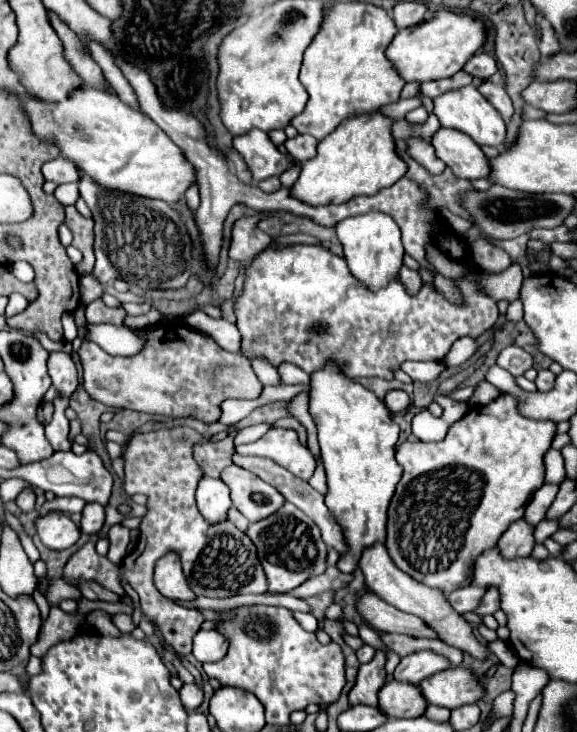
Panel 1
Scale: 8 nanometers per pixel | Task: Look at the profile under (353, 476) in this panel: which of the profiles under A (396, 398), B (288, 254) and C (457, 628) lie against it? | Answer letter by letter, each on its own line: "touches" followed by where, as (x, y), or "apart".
A: touches (386, 406)
B: touches (338, 366)
C: touches (367, 547)

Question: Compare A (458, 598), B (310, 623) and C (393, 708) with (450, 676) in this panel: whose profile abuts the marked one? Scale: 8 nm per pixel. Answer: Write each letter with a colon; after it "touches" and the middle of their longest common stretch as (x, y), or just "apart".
A: apart
B: apart
C: touches (423, 696)

